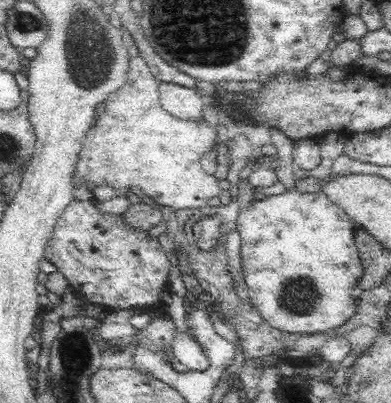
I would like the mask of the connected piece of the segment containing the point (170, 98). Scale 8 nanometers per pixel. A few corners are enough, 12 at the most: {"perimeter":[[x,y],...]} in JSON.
{"perimeter":[[161,82],[162,107],[180,119],[202,116],[195,88]]}

